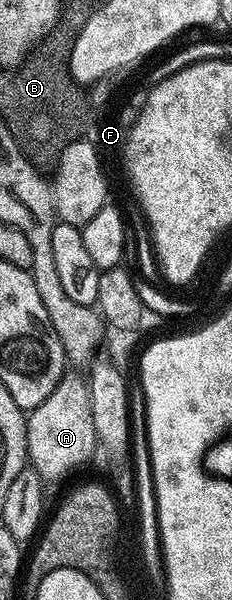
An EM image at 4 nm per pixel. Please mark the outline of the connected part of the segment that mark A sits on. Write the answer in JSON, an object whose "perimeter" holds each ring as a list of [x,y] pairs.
{"perimeter":[[[64,374],[62,381],[27,415],[27,453],[30,466],[44,480],[63,479],[70,471],[78,469],[97,451],[90,409],[88,380],[79,375]]]}

